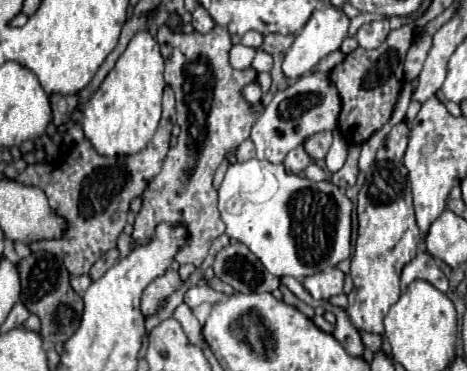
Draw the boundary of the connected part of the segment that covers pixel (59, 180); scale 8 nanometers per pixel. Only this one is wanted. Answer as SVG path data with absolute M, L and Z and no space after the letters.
M166 85L164 89L164 101L162 101L162 119L160 125L150 141L150 147L144 147L140 153L124 155L124 157L104 157L98 155L88 141L76 145L76 149L70 151L70 159L64 159L60 163L52 165L52 171L44 183L44 163L28 165L22 175L18 177L20 183L40 187L46 197L50 199L50 205L56 213L68 219L68 231L64 239L52 239L52 241L38 241L32 243L32 251L50 251L57 259L63 261L66 269L72 275L84 275L90 271L90 267L112 247L116 247L118 235L122 233L126 225L126 215L130 209L130 201L144 193L148 183L160 173L162 161L168 153L170 143L170 131L176 123L176 109L174 109L174 93L172 87Z

